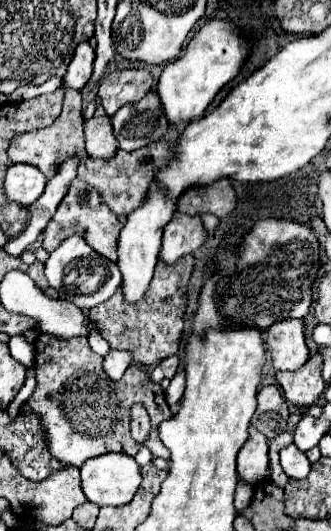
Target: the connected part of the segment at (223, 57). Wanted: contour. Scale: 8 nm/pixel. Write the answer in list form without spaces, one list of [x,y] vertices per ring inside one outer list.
[[[212,20],[204,24],[184,48],[184,56],[174,62],[168,62],[158,78],[156,94],[160,98],[162,110],[166,112],[166,120],[170,124],[180,124],[202,118],[204,110],[214,100],[218,90],[238,74],[248,52],[248,42],[230,22]]]

